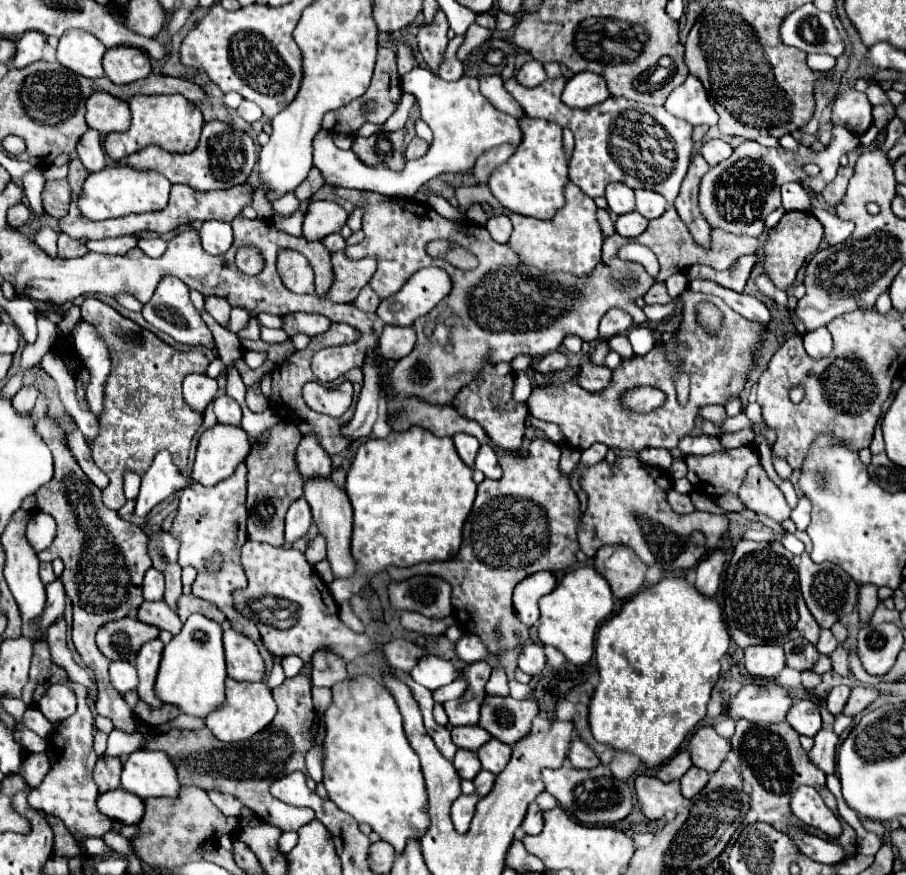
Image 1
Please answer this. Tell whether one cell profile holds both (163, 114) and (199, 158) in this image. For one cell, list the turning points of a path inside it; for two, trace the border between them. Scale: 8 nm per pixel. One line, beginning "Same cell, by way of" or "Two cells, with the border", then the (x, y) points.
Two cells, with the border (125, 162), (131, 154), (150, 145), (160, 146), (167, 150), (167, 152), (172, 153), (192, 152), (199, 143), (204, 123)

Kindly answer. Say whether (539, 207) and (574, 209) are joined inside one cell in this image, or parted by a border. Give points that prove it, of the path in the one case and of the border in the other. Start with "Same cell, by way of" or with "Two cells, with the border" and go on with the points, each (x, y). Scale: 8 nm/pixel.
Two cells, with the border (502, 210), (536, 218), (537, 220), (552, 220), (557, 215), (557, 212), (564, 208), (564, 203), (566, 203), (564, 187), (570, 183)

